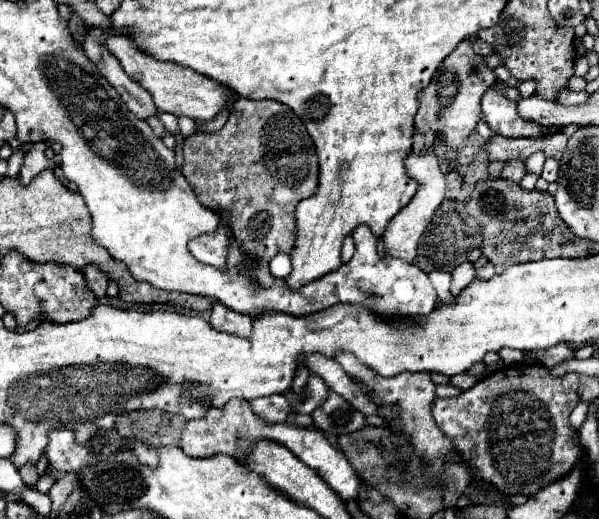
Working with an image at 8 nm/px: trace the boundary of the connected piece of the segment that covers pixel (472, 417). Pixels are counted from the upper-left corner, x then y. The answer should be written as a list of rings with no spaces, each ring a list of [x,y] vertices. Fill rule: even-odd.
[[[525,363],[493,371],[457,397],[437,397],[431,413],[439,429],[467,459],[475,477],[489,481],[501,493],[531,497],[539,491],[539,479],[543,479],[541,487],[547,487],[567,477],[583,459],[579,433],[569,423],[569,415],[579,403],[577,389],[577,373],[555,377],[541,363]],[[481,417],[487,419],[487,429],[477,427]]]

